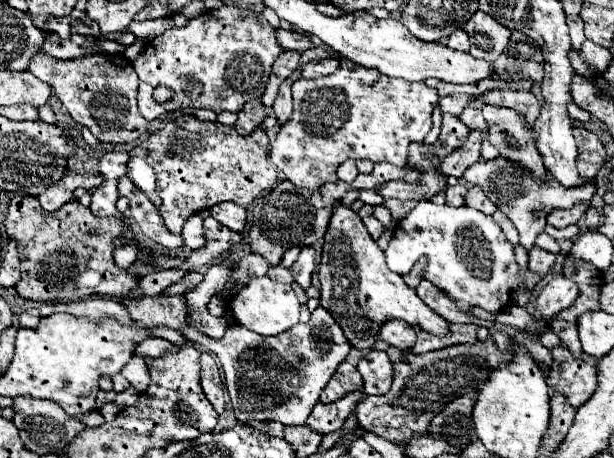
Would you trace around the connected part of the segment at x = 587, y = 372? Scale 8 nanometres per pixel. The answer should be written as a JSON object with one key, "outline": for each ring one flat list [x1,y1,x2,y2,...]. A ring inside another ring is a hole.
{"outline":[[559,342,551,354,553,364,547,384,553,390,561,392,573,408,579,408,593,396,597,388,597,360,585,352,581,356,573,356,567,352,563,342]]}

